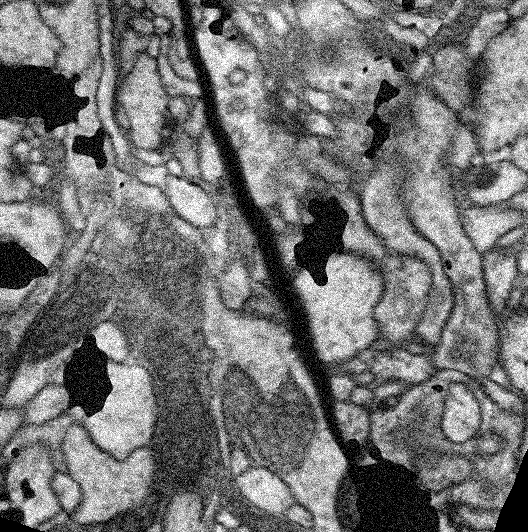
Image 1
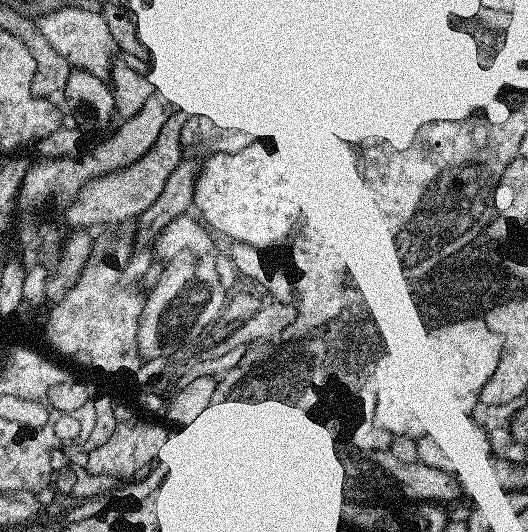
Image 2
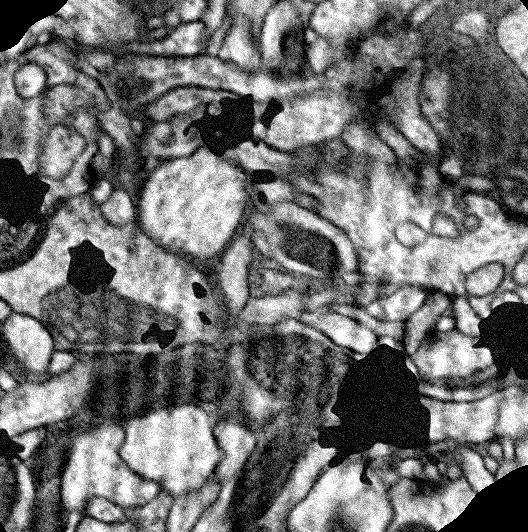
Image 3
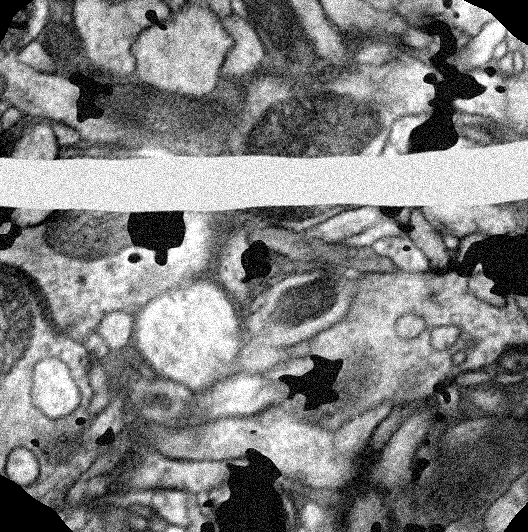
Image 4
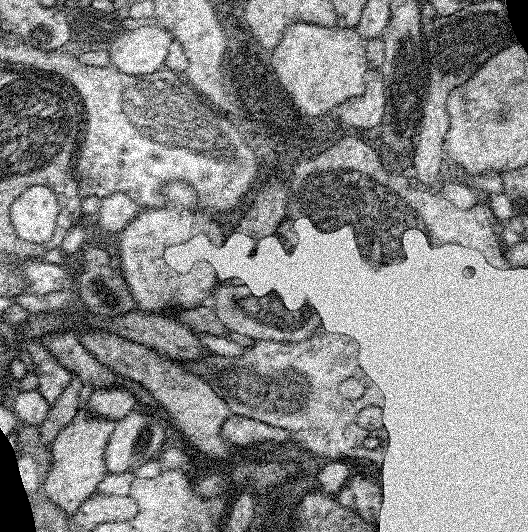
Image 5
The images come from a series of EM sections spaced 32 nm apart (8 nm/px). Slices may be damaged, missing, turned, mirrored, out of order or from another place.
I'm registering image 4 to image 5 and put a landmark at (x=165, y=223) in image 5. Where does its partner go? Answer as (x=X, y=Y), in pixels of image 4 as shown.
(x=161, y=307)

